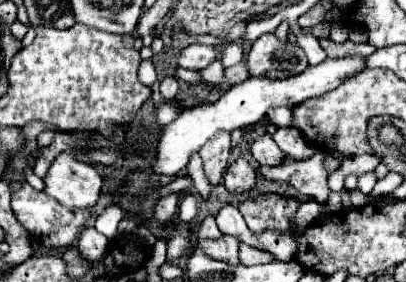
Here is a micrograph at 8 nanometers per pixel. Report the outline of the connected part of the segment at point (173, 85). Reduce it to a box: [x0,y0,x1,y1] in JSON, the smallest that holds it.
[159,76,179,100]

